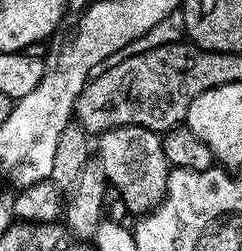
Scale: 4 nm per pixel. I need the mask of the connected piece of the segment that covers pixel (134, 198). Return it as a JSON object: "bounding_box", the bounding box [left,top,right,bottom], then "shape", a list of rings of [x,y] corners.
{"bounding_box":[96,126,170,216],"shape":[[[140,126],[111,128],[101,133],[96,142],[98,162],[104,172],[105,181],[122,194],[129,213],[134,216],[147,215],[163,202],[168,192],[170,165],[162,150],[159,133]]]}

